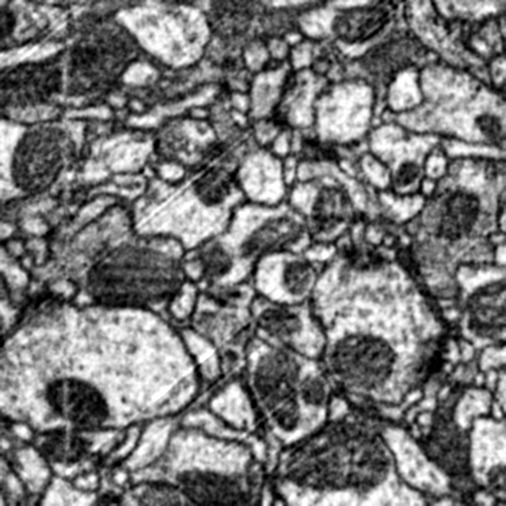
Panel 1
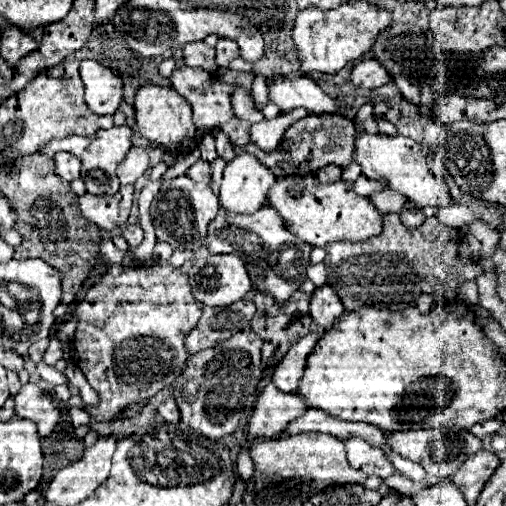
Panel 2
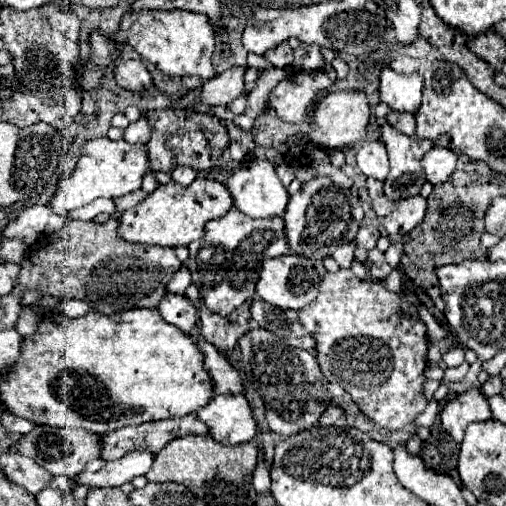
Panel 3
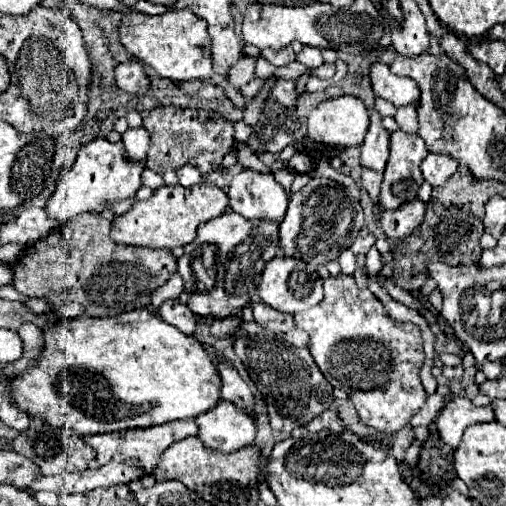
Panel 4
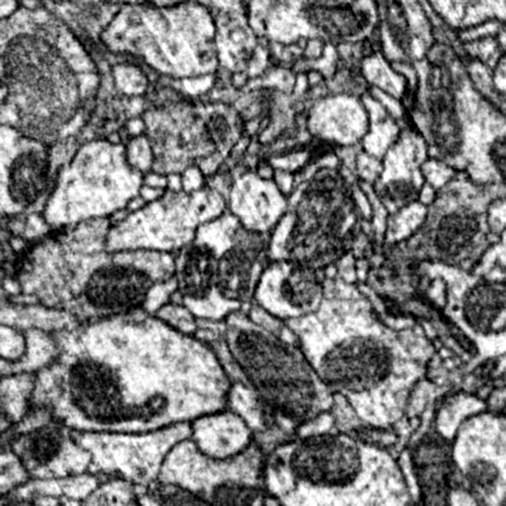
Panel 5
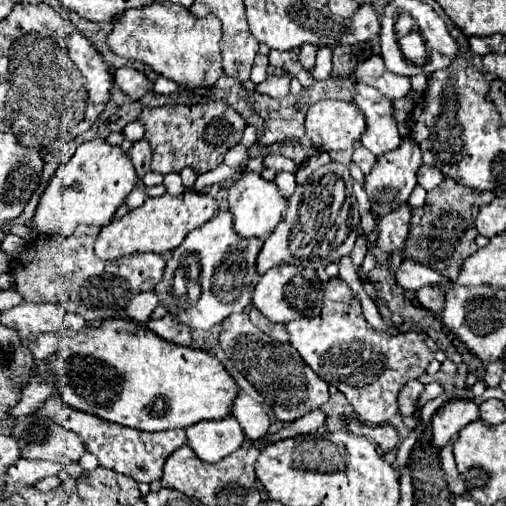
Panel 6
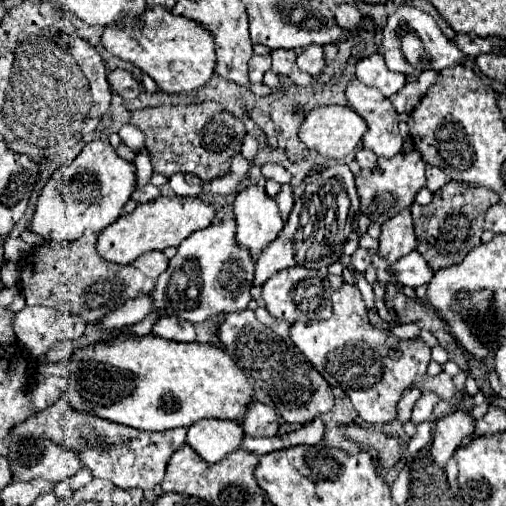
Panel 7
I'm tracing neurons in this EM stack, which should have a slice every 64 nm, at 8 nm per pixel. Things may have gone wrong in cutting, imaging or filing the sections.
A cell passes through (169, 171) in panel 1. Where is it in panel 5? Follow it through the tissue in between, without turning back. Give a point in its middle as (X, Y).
(192, 181)

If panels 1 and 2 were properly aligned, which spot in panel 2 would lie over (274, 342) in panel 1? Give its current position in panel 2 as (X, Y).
(231, 342)

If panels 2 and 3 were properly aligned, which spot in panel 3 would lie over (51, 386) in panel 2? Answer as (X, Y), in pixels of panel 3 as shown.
(454, 386)

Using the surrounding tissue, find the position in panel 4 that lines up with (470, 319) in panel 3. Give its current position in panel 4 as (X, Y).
(470, 319)

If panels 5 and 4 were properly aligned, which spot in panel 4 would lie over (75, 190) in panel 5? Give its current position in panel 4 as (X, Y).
(73, 189)

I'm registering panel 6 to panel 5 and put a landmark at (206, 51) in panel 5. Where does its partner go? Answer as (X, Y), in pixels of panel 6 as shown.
(210, 56)

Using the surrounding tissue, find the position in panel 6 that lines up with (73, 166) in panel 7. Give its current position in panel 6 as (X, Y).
(71, 167)

